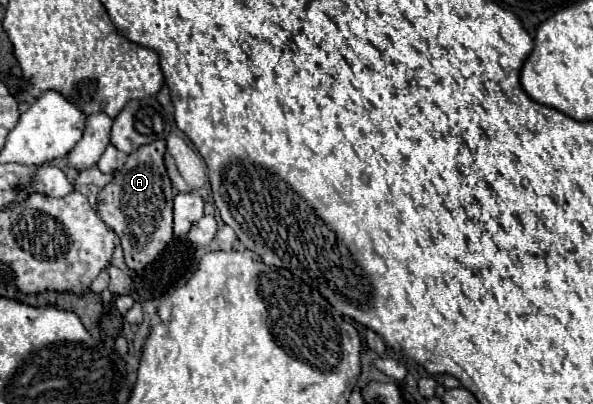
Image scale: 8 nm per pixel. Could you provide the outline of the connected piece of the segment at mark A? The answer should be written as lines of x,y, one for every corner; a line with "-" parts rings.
156,140
134,150
114,180
98,194
98,214
120,238
124,258
130,270
142,270
172,240
172,184
164,166
166,142

